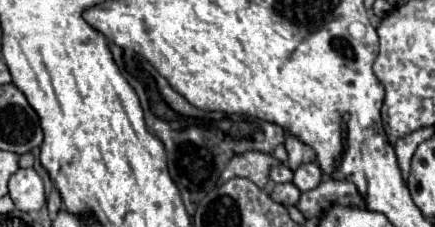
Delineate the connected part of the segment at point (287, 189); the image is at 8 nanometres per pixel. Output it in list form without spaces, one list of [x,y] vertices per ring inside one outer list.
[[[285,182],[285,184],[275,184],[271,190],[271,198],[275,202],[281,202],[285,206],[289,204],[297,204],[301,198],[301,190],[297,190],[297,186],[293,186],[293,182]]]

